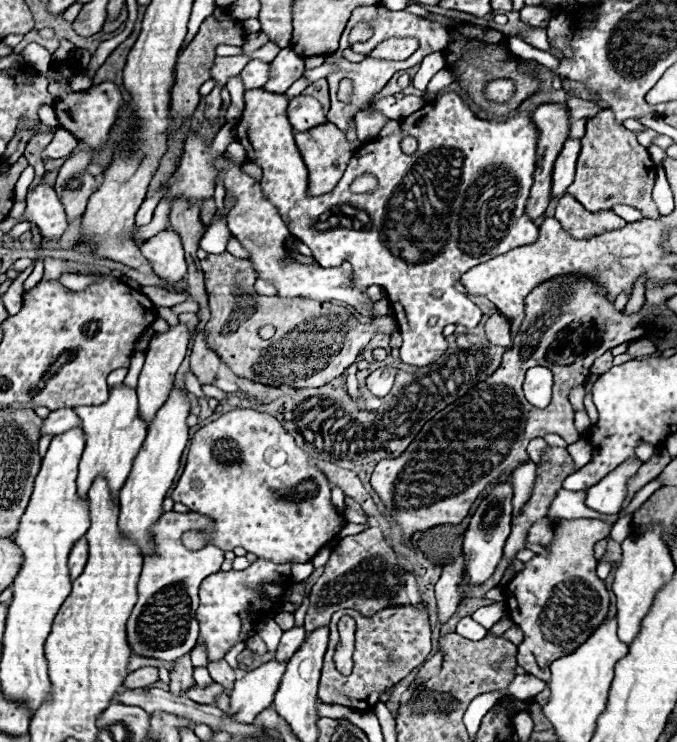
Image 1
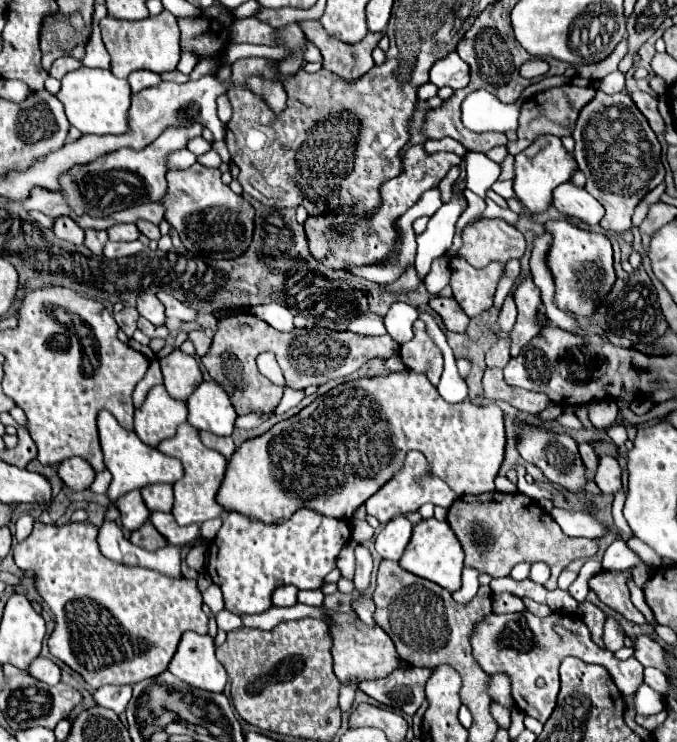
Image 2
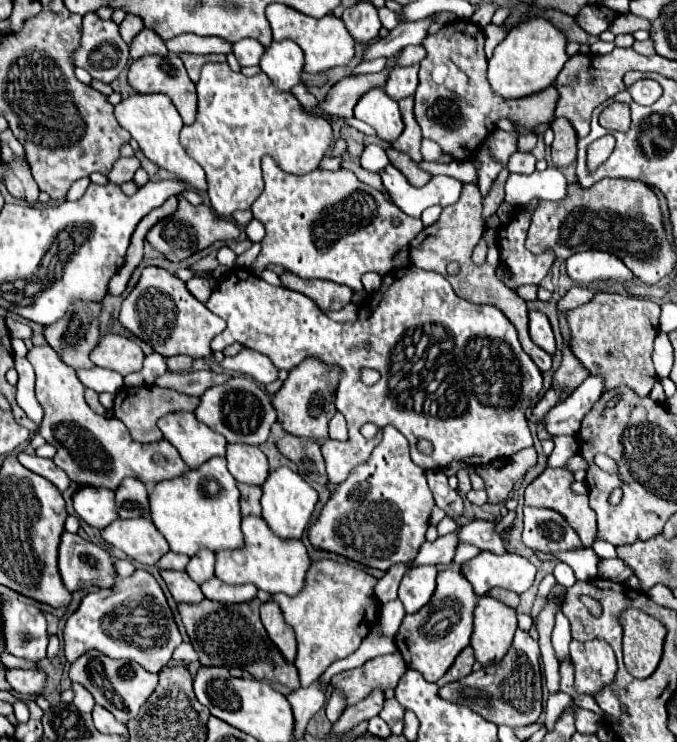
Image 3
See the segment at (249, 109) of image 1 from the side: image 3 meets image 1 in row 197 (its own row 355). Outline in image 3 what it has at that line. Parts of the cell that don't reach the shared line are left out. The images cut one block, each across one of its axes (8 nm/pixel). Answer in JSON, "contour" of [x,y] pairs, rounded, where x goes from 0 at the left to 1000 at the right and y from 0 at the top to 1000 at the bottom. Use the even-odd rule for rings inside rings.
{"contour":[[[614,358],[573,367],[564,377],[564,388],[547,396],[532,412],[529,431],[511,437],[487,431],[443,394],[402,385],[363,361],[340,364],[322,380],[304,412],[334,431],[334,445],[313,458],[313,472],[331,472],[346,461],[355,461],[363,469],[396,480],[411,499],[431,499],[452,480],[479,482],[482,491],[499,491],[505,496],[505,512],[496,526],[496,550],[514,569],[514,593],[484,593],[476,601],[484,650],[502,652],[523,631],[544,623],[549,606],[558,601],[555,593],[538,593],[532,585],[532,577],[544,569],[555,571],[561,580],[573,571],[588,577],[606,597],[612,625],[626,633],[650,633],[671,620],[682,620],[694,628],[718,628],[733,617],[750,620],[765,606],[786,601],[786,585],[774,555],[786,544],[786,536],[801,526],[801,504],[795,493],[771,472],[762,442],[747,429],[739,429],[739,418],[697,412],[677,402],[665,380],[645,367],[620,364]],[[538,461],[547,461],[549,469],[541,472]],[[532,496],[558,499],[564,504],[561,515],[538,520],[532,512]],[[617,590],[629,590],[641,598],[641,609],[635,615],[614,606]]]}

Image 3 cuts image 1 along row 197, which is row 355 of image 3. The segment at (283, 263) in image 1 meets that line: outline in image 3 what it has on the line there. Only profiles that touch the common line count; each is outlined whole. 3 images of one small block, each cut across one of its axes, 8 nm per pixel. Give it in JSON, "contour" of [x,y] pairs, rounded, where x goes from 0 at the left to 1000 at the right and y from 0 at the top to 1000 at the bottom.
{"contour":[[[369,469],[355,472],[349,480],[334,480],[325,488],[325,493],[340,499],[340,501],[349,501],[349,504],[369,507],[369,509],[375,509],[387,520],[396,518],[396,515],[405,515],[411,509],[411,499],[399,488],[399,482],[393,482],[390,477],[375,474]]]}

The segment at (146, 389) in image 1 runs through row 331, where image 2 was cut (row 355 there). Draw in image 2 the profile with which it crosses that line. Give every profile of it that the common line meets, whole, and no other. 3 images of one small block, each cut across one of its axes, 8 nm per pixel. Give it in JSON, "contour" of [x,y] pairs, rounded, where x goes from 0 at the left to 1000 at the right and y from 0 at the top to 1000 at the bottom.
{"contour":[[[269,472],[251,474],[245,482],[236,485],[236,493],[239,493],[242,520],[245,520],[248,531],[260,539],[269,539],[269,542],[275,536],[281,536],[281,531],[301,512],[292,485],[272,477]]]}

